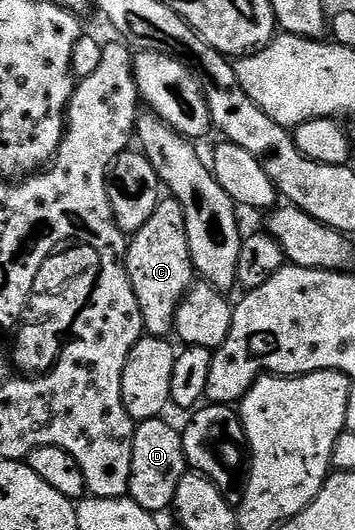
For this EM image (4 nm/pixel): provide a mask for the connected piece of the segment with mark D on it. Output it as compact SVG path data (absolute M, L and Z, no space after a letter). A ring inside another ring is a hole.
M163 418L138 421L133 438L129 499L152 514L160 514L166 508L168 511L174 505L177 482L181 482L181 478L189 471L182 431L165 421Z

